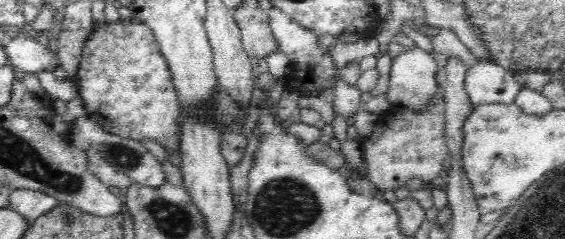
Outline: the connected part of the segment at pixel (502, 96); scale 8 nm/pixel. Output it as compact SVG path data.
M489 59L481 60L479 63L467 68L464 86L473 107L481 104L513 104L516 93L523 88L515 81L512 72L495 62L491 62Z

